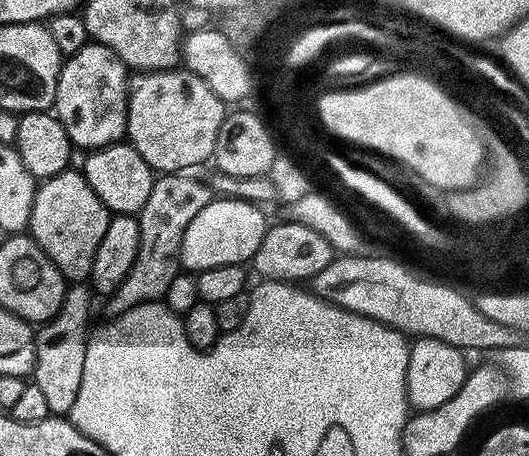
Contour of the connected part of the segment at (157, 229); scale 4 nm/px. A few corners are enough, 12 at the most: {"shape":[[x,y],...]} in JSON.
{"shape":[[195,174],[156,175],[112,317],[164,299],[183,235],[213,203]]}

